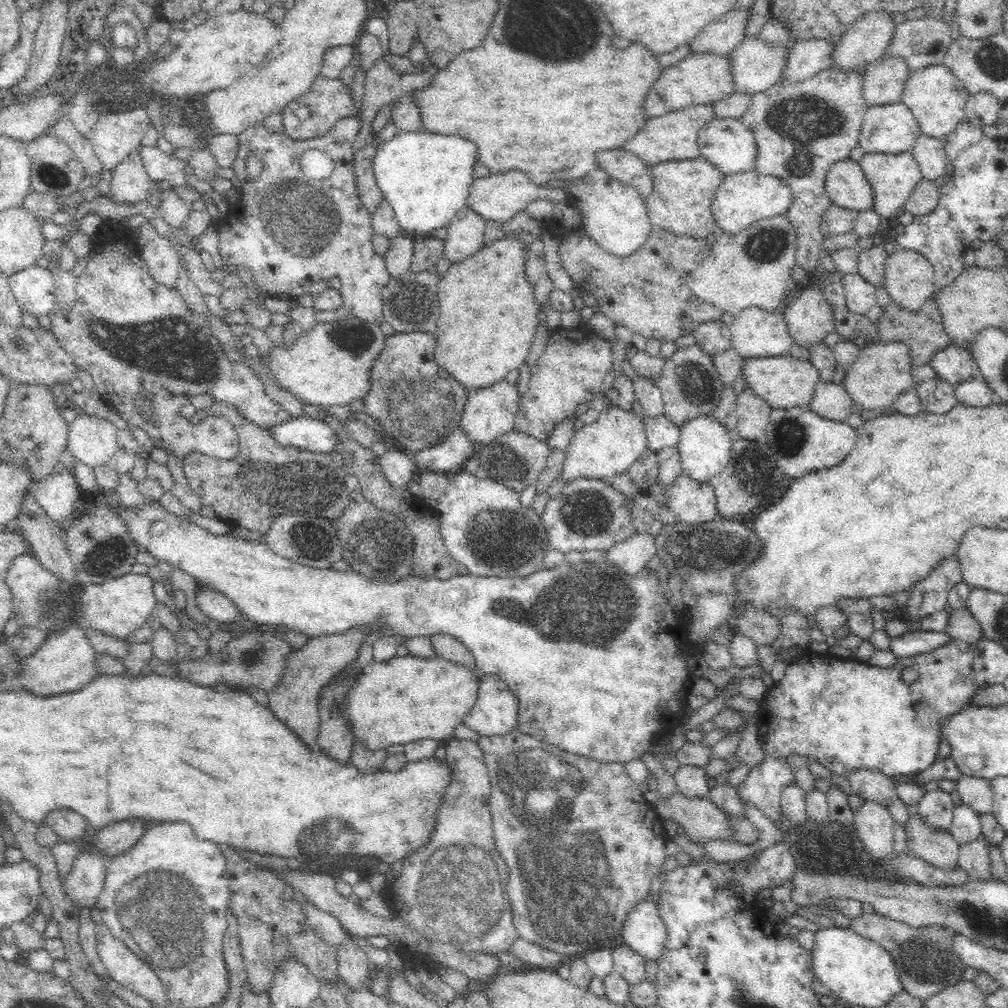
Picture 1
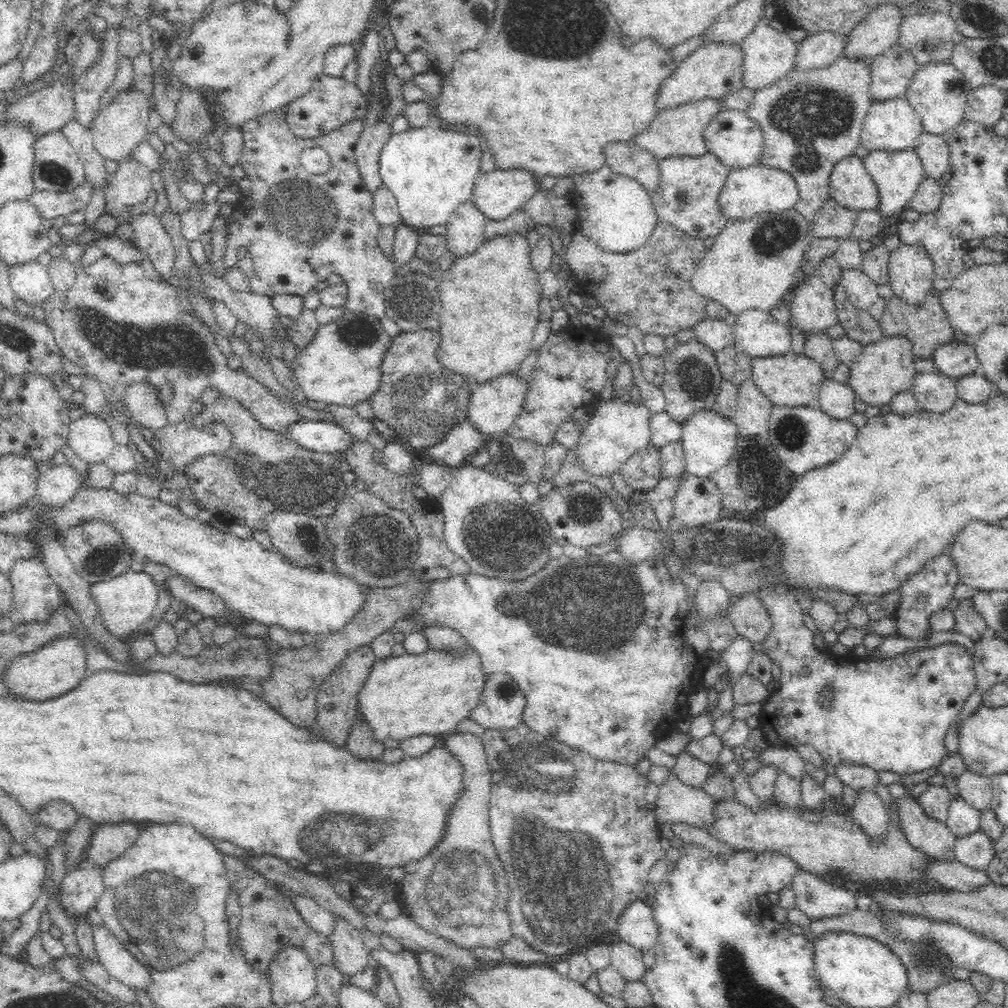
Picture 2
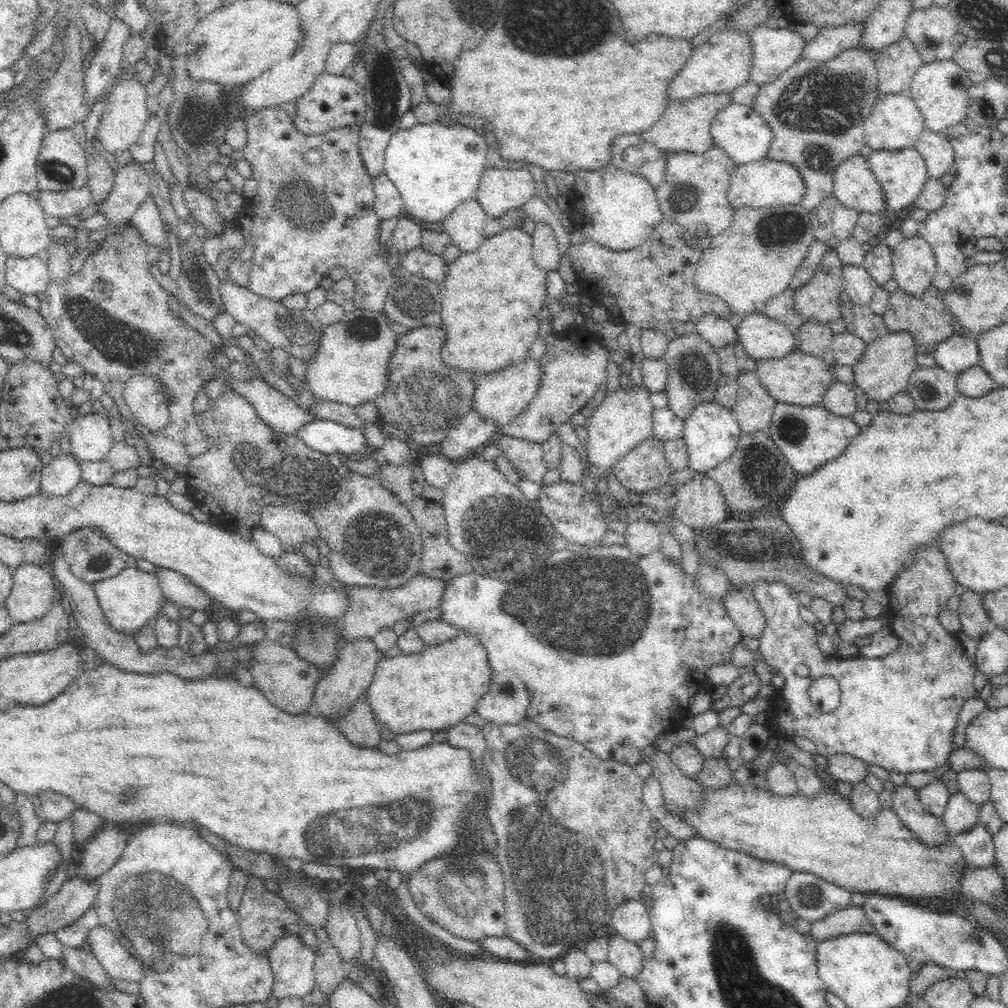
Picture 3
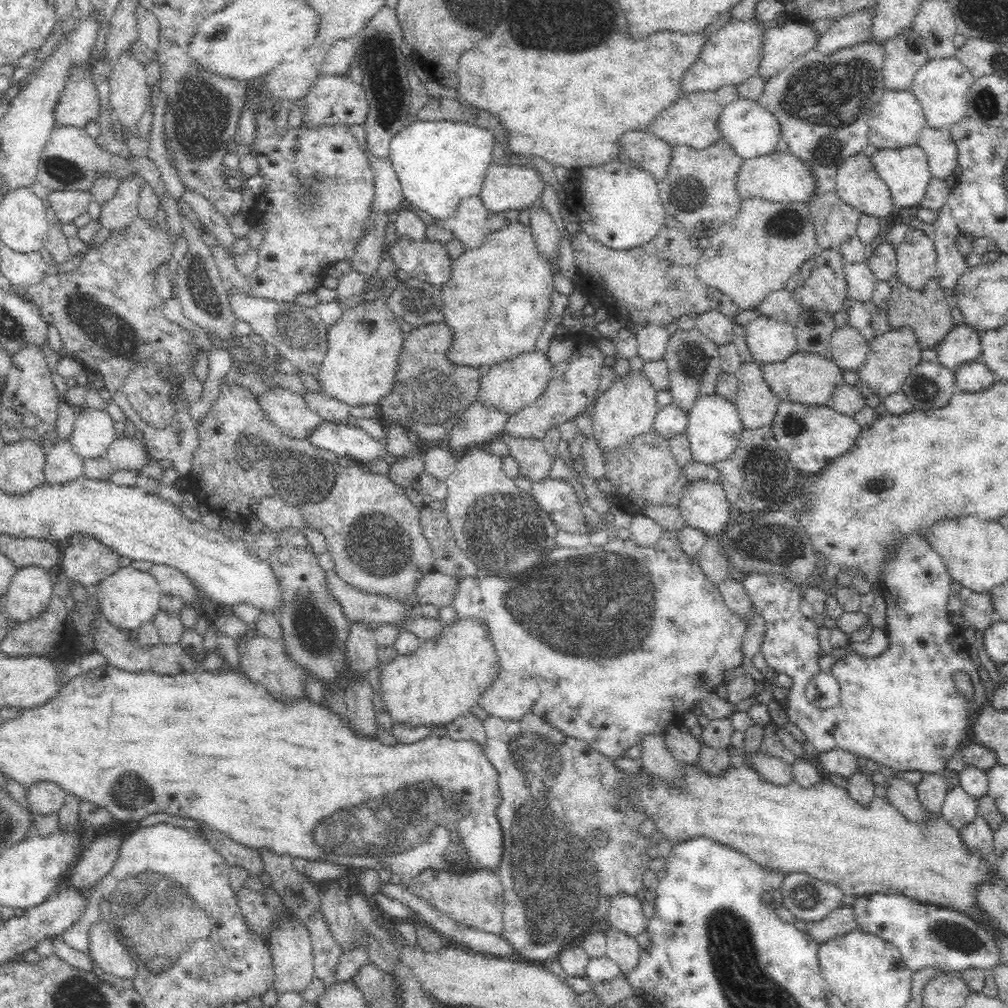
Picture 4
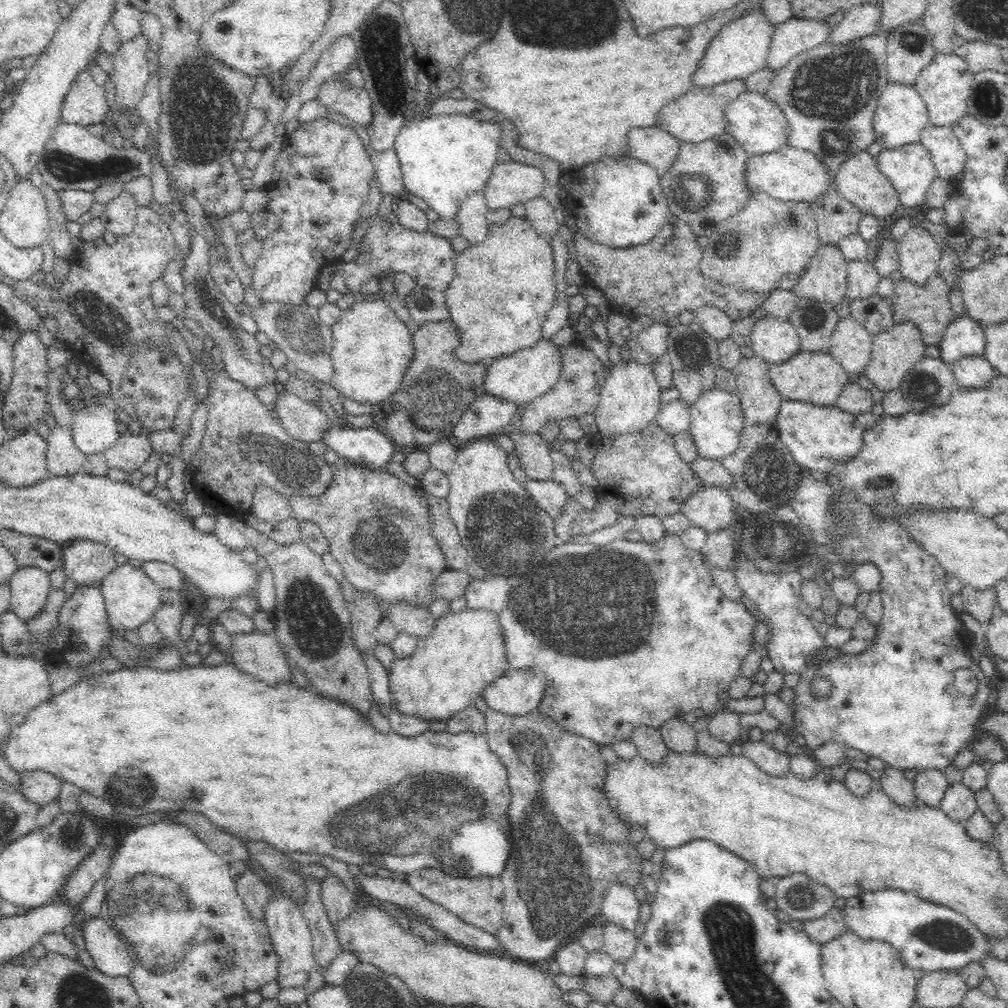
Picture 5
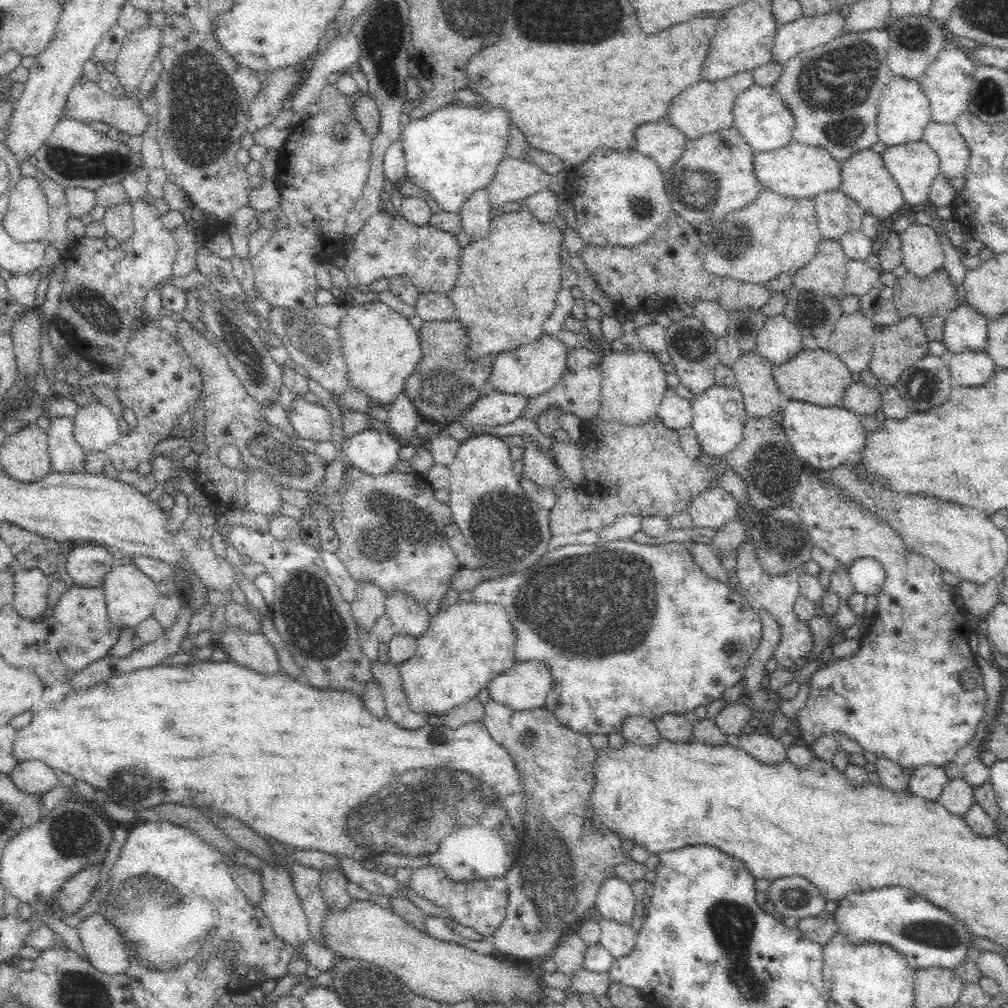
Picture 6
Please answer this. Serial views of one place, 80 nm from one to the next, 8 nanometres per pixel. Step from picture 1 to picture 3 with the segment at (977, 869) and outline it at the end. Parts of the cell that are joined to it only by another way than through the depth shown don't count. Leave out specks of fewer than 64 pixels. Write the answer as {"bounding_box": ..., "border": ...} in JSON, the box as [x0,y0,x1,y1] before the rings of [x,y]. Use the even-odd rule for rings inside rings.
{"bounding_box":[954,820,996,867],"border":[[[978,820],[964,831],[954,835],[955,843],[963,850],[971,865],[987,867],[996,862],[993,834]]]}

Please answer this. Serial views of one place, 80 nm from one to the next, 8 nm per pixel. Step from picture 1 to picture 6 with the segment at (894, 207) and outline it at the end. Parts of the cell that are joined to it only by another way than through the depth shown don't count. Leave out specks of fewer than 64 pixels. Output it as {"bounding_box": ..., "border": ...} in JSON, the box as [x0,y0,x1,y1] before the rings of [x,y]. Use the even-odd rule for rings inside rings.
{"bounding_box":[883,140,941,205],"border":[[[925,140],[902,142],[883,150],[883,159],[909,205],[929,200],[932,183],[941,174],[939,154]]]}

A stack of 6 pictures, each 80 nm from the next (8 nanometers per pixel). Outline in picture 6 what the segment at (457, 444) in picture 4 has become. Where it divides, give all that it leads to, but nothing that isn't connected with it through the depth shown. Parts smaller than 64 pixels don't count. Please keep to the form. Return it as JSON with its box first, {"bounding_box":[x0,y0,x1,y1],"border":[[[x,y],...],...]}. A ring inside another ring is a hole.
{"bounding_box":[461,390,531,427],"border":[[[491,390],[475,401],[475,405],[461,418],[466,427],[470,425],[498,426],[514,422],[523,416],[531,401],[529,394]]]}

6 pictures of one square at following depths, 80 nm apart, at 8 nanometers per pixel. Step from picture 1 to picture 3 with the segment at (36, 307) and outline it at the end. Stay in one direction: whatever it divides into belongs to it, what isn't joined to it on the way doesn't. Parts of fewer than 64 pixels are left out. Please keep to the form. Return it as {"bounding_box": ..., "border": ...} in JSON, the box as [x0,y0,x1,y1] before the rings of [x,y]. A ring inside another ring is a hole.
{"bounding_box":[4,253,52,295],"border":[[[6,253],[4,276],[7,284],[26,295],[42,292],[44,286],[52,280],[47,264],[36,255],[20,257]]]}

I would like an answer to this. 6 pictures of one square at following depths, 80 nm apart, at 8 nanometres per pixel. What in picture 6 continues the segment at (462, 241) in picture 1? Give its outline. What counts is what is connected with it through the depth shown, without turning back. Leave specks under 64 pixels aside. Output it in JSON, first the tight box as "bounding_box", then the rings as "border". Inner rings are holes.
{"bounding_box":[461,188,494,240],"border":[[[488,188],[476,190],[461,207],[461,218],[463,228],[470,233],[471,240],[484,238],[490,235],[492,224],[492,212],[494,208],[490,205],[490,192]]]}

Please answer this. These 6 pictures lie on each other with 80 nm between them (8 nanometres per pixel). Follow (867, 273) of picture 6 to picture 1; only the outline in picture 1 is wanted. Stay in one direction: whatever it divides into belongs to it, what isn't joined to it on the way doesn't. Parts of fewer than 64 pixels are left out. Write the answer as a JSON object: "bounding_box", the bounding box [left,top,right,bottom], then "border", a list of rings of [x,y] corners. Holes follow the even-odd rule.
{"bounding_box":[841,271,876,314],"border":[[[858,271],[841,274],[848,308],[856,314],[865,314],[876,302],[876,285],[868,282]]]}

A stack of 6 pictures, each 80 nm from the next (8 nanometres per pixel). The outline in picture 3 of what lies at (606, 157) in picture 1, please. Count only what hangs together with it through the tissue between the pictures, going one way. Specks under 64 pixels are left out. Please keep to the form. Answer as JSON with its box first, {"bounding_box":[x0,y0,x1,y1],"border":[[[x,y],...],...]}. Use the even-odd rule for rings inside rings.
{"bounding_box":[611,132,668,187],"border":[[[630,132],[620,135],[620,138],[615,138],[616,142],[612,143],[612,160],[611,164],[614,166],[622,164],[623,169],[628,171],[635,171],[638,174],[643,174],[648,178],[654,187],[658,187],[664,182],[667,169],[667,154],[668,150],[660,148],[655,142],[646,140],[641,134],[634,134]],[[629,146],[636,146],[638,150],[644,154],[644,162],[637,167],[629,167],[624,160],[624,150]]]}

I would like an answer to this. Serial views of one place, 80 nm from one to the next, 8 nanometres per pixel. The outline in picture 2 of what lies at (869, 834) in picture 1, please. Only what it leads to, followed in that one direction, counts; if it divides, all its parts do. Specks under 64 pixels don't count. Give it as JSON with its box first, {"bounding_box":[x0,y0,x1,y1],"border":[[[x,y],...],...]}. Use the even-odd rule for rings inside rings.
{"bounding_box":[851,786,888,834],"border":[[[867,786],[856,790],[857,794],[851,807],[852,816],[869,834],[878,834],[884,830],[888,815],[886,806],[876,792]]]}

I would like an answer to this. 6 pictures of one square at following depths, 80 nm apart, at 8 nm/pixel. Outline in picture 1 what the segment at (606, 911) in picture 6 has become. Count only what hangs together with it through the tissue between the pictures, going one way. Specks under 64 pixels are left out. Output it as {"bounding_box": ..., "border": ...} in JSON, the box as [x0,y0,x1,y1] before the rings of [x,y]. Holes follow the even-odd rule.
{"bounding_box":[620,899,665,959],"border":[[[655,899],[637,902],[624,917],[620,941],[645,959],[656,959],[665,942],[664,925],[656,913]]]}

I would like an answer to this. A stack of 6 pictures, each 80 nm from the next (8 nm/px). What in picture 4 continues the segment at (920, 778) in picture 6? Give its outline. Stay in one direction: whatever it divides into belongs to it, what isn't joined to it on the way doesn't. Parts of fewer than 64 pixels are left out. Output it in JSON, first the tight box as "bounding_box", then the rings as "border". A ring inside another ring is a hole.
{"bounding_box":[915,771,948,813],"border":[[[940,771],[924,773],[915,787],[922,809],[930,813],[940,813],[948,790],[944,774]]]}

